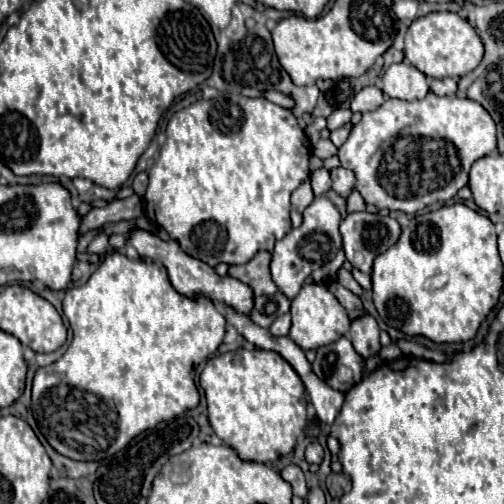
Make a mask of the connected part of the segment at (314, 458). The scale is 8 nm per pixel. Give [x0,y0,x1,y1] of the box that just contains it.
[306,442,324,464]

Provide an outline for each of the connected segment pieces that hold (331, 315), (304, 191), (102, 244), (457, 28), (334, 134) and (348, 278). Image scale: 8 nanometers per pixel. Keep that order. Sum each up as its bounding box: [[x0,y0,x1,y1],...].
[[290,282,350,350],[290,178,314,226],[87,234,109,256],[404,12,484,78],[330,122,352,146],[336,268,362,296]]

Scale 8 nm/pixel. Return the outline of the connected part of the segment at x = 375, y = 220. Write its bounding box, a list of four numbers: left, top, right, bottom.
[340,212,400,272]

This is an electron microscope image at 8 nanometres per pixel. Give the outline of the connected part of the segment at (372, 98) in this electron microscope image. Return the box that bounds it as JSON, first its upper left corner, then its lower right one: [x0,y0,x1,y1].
[352,86,384,112]

